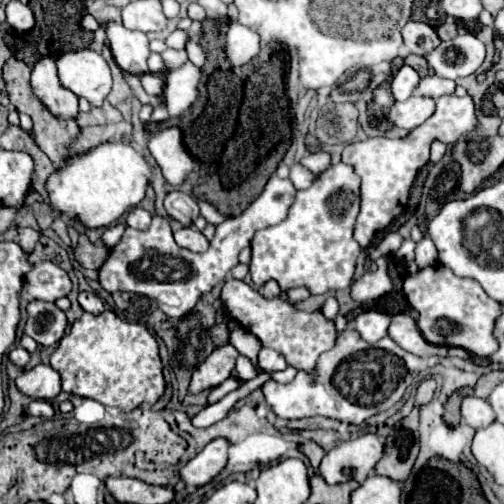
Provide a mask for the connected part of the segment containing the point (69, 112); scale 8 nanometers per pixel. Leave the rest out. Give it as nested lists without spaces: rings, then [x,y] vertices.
[[[52,57],[36,63],[32,71],[32,91],[56,119],[78,119],[78,97],[60,85]]]

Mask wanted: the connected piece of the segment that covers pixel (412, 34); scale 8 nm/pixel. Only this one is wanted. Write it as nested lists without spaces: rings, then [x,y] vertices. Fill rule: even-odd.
[[[408,21],[402,29],[402,37],[404,37],[406,51],[414,55],[428,55],[432,49],[440,45],[440,37],[436,29],[428,23]]]

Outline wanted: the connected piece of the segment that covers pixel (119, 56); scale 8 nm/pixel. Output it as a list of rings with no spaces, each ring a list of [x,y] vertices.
[[[106,21],[102,23],[102,27],[106,31],[106,39],[118,67],[132,75],[146,73],[148,71],[146,61],[150,57],[148,37],[140,31],[130,31],[116,21]]]

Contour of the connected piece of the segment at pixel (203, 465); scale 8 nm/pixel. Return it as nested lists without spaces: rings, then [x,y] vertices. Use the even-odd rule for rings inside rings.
[[[222,437],[210,441],[192,461],[180,469],[182,481],[190,487],[202,487],[210,483],[228,463],[228,447],[230,443]]]

